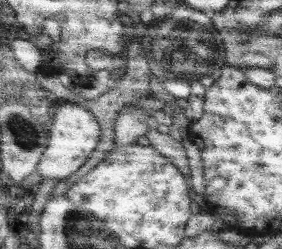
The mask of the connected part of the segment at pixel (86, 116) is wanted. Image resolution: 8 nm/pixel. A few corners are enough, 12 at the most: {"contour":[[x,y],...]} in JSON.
{"contour":[[59,102],[36,172],[65,179],[97,147],[101,128],[78,103]]}

